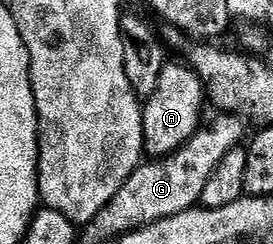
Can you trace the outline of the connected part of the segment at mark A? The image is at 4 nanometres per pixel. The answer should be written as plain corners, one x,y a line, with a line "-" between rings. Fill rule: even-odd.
172,59
162,67
162,76
158,78
158,91
150,95
142,105
144,111
144,152
149,158
169,157
202,128
200,116
206,106
206,94
202,79
188,64

